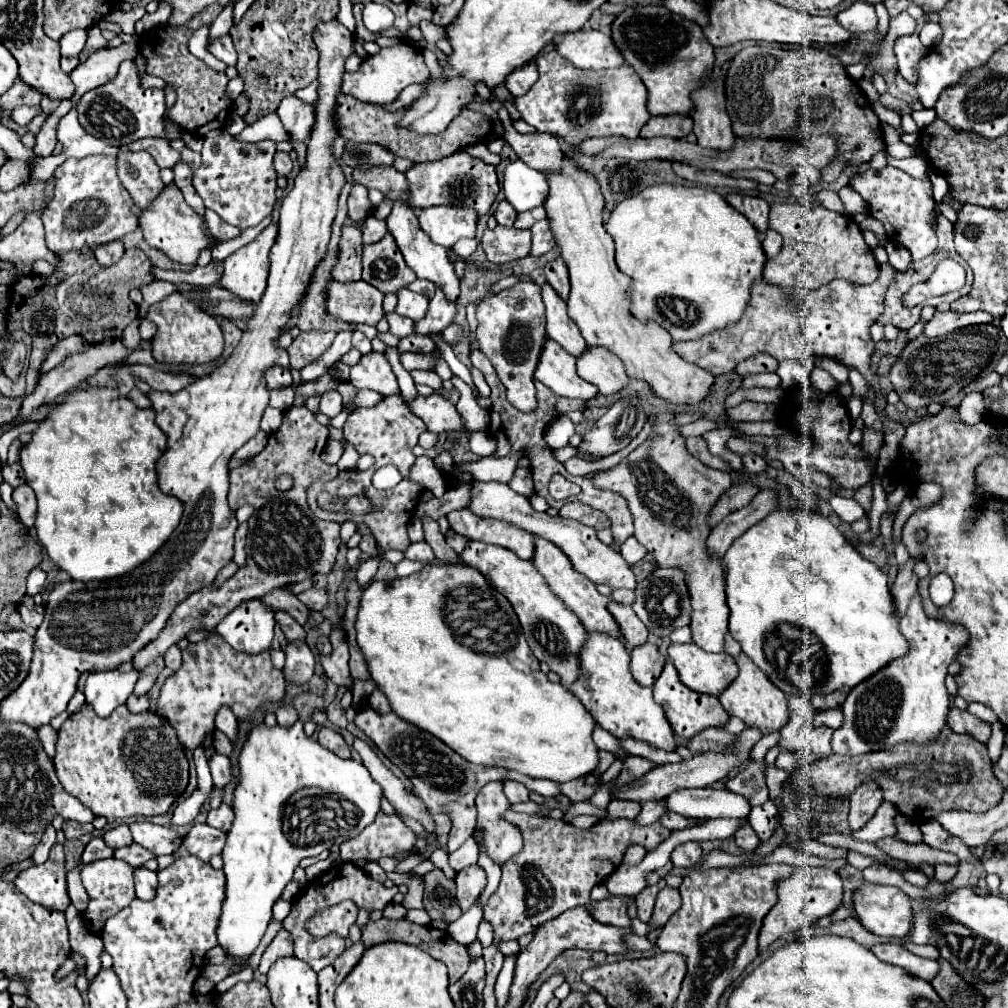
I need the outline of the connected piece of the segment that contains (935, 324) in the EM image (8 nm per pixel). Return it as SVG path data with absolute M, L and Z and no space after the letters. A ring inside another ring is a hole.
M952 309L946 313L936 311L936 315L924 327L924 335L940 337L944 333L950 333L950 331L966 327L966 325L980 325L980 323L990 323L990 321L992 321L992 315L986 311L972 311L972 313L956 313Z

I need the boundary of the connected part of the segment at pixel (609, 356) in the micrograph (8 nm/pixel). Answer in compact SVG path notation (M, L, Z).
M586 347L584 353L576 357L576 365L578 365L578 375L584 381L596 385L598 391L604 395L616 393L628 385L628 375L624 371L624 365L610 349Z

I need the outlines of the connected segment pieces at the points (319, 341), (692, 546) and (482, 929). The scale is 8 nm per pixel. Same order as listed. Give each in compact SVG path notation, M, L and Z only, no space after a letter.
M300 331L288 347L290 365L294 369L302 369L304 365L320 359L332 345L336 333L332 331Z
M654 409L650 415L656 419L656 427L648 441L644 441L640 447L636 447L620 465L612 467L610 471L596 473L594 485L600 489L612 489L626 497L628 507L634 517L634 537L654 555L660 567L666 565L678 565L686 571L686 581L690 589L692 599L692 637L694 643L700 645L706 651L722 653L724 651L724 633L728 631L728 605L724 595L724 571L722 563L706 557L706 537L710 533L708 527L708 513L712 505L718 501L718 497L732 485L732 477L726 471L712 469L704 465L702 461L694 459L684 445L684 437L678 435L678 427L674 425L674 413L668 409Z
M482 919L480 927L478 927L478 939L480 939L482 947L488 947L488 945L492 943L492 937L494 937L494 929L492 929L492 925L490 925L486 919Z

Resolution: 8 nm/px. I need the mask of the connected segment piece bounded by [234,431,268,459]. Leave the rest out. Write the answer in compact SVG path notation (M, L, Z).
M258 431L246 445L242 445L242 447L234 453L234 459L248 459L248 457L254 457L256 453L260 453L260 451L266 447L266 439L268 439L268 433Z

